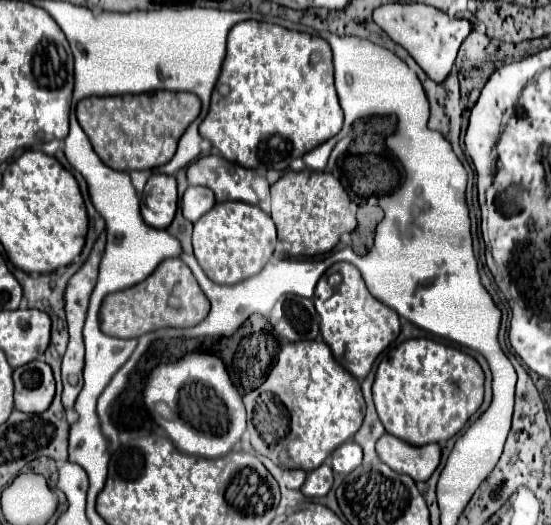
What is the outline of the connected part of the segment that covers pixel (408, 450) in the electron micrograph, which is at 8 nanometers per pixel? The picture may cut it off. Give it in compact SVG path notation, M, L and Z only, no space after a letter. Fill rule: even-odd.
M383 434L377 442L379 458L399 474L411 476L415 482L427 482L441 462L441 446L413 446L391 434Z

